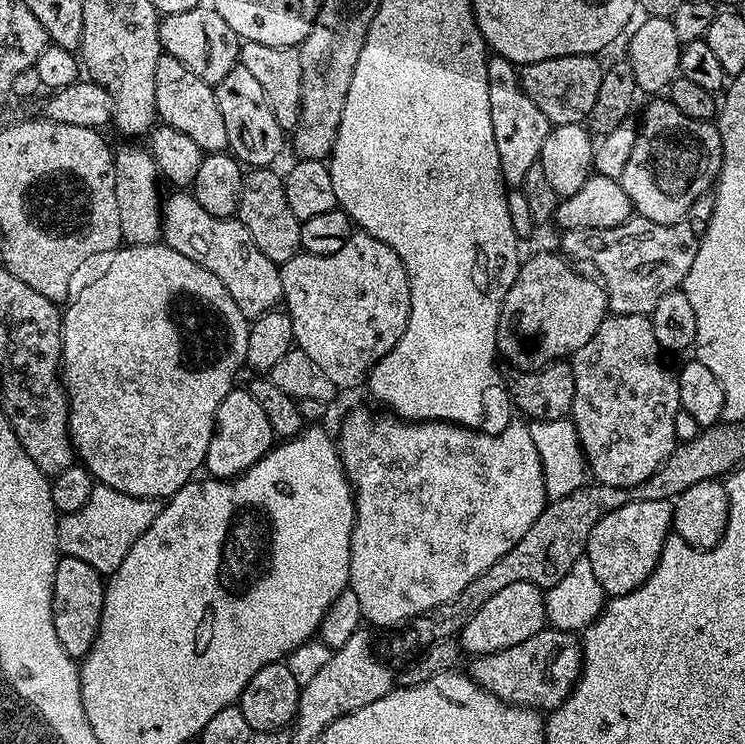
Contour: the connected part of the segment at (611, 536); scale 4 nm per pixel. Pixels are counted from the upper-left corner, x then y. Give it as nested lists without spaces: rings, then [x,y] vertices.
[[[667,500],[630,501],[611,510],[590,531],[586,555],[590,566],[594,566],[594,578],[609,597],[625,596],[656,568],[660,549],[670,532],[673,509]]]

